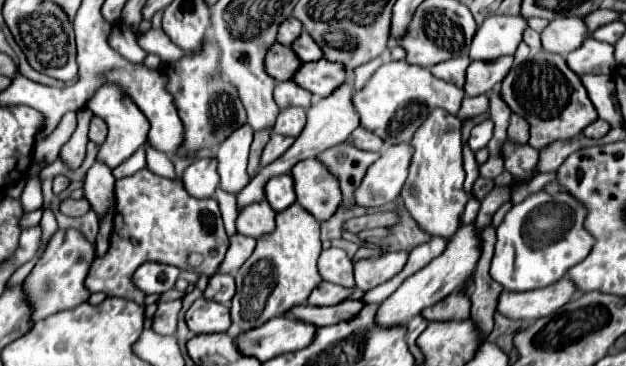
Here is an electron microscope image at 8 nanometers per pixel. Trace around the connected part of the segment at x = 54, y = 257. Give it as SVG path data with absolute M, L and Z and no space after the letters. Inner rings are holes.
M57 230L53 234L53 238L49 240L41 260L37 262L37 266L31 270L31 274L27 276L25 288L27 288L27 296L31 300L33 306L33 322L37 322L39 318L45 318L49 314L55 314L59 310L67 310L67 308L75 308L81 302L87 302L89 292L83 286L83 278L89 272L89 266L95 258L95 250L93 246L81 236L81 232L71 230L71 232L63 232Z

